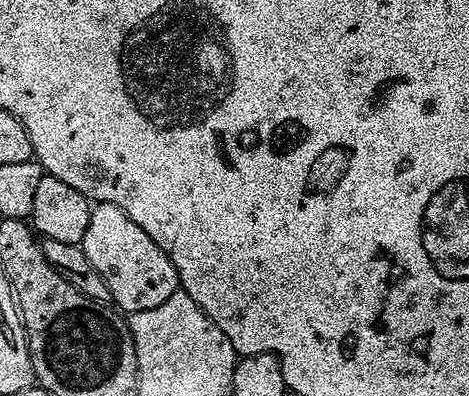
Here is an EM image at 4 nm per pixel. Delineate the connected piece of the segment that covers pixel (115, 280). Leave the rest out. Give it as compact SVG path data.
M98 203L93 206L90 225L86 225L86 237L80 247L90 265L102 273L102 281L106 281L112 294L112 303L120 306L124 313L154 309L178 290L176 266L170 257L154 245L142 225L134 225L118 205Z

